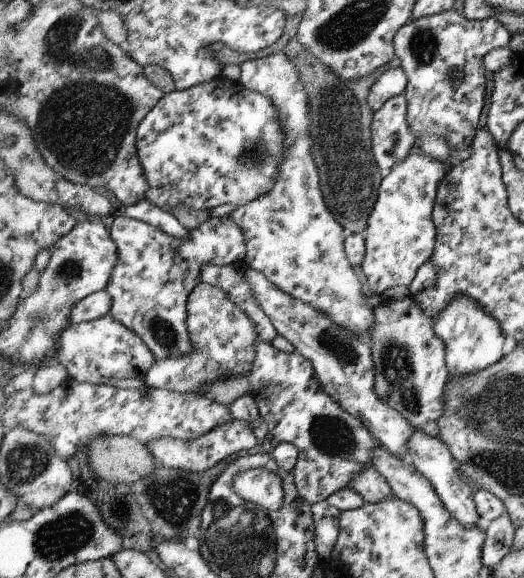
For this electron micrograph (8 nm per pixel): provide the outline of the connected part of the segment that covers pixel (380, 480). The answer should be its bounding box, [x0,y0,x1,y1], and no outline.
[350,468,394,504]

